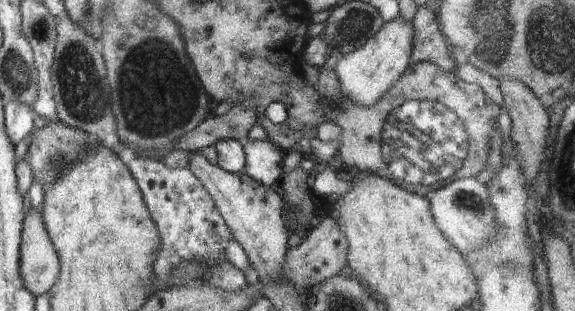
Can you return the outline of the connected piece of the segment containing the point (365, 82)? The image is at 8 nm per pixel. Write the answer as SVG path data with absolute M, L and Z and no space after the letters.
M399 16L392 22L383 22L378 34L371 36L364 46L356 48L350 54L342 52L335 69L341 93L364 108L376 106L411 64L412 36L414 36L412 23Z

